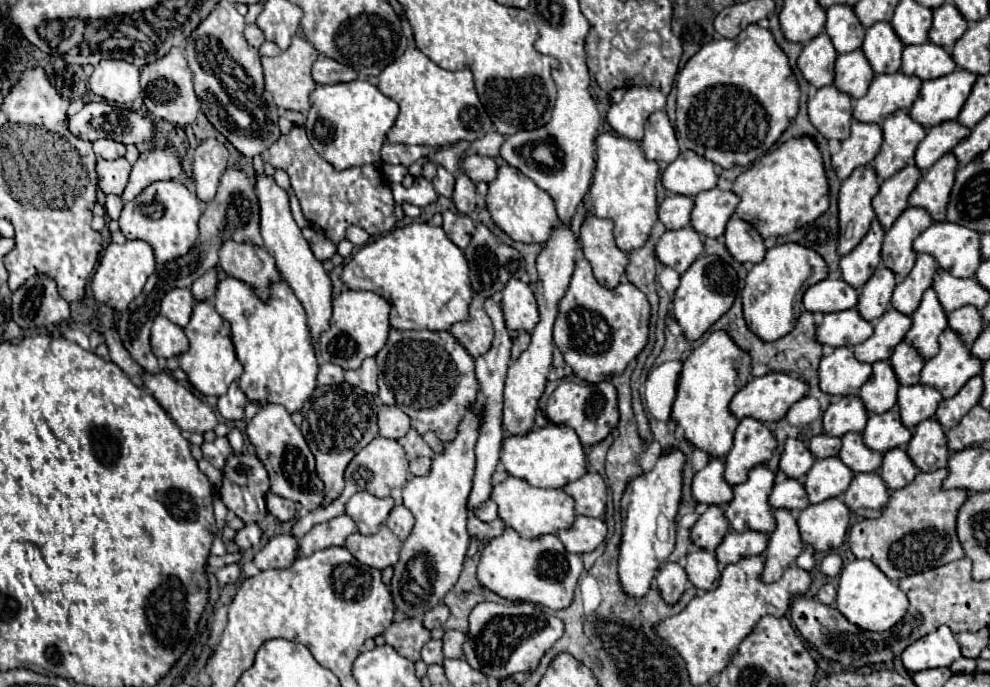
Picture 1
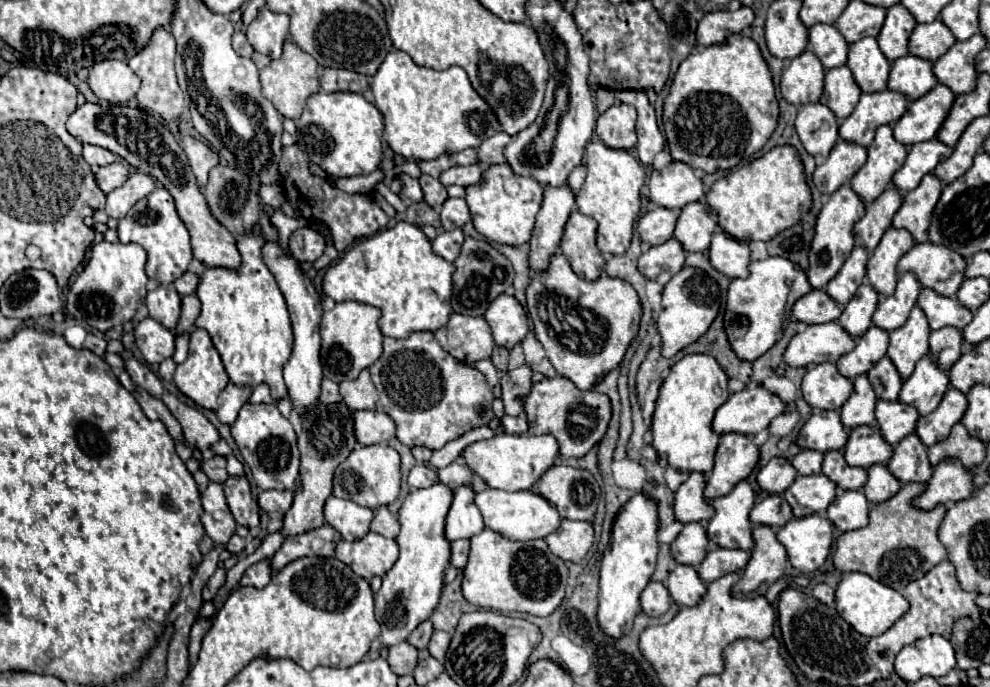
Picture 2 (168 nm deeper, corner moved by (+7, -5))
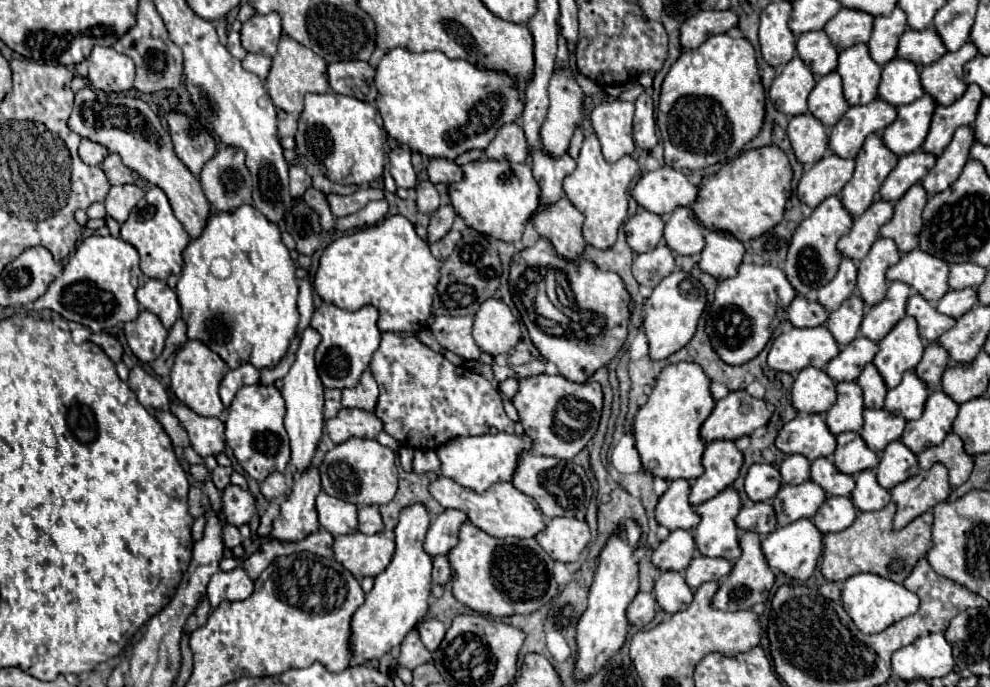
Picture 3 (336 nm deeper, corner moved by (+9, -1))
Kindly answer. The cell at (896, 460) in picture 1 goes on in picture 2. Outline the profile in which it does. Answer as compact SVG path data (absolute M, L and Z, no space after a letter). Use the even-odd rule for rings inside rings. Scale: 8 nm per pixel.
M875 464L867 470L867 484L863 486L863 494L871 504L889 500L899 492L899 488L901 488L899 480L895 480L895 476L887 472L887 466Z

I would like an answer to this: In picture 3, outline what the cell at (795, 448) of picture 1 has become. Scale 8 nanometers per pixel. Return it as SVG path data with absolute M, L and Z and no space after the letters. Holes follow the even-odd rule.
M753 464L745 476L745 492L753 502L769 502L781 488L781 474L773 464Z

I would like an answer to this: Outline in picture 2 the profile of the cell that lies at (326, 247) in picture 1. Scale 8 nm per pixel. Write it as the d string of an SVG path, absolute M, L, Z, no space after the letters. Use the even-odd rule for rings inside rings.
M303 226L291 234L289 250L299 262L315 262L325 250L325 238L317 230Z

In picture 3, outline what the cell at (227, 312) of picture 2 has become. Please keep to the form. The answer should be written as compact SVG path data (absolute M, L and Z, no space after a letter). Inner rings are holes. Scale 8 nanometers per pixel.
M247 204L233 214L213 212L205 232L185 248L183 260L185 266L177 282L177 296L183 310L183 320L187 322L187 336L201 340L205 346L217 352L231 370L239 368L245 362L251 362L259 370L275 368L285 358L291 340L297 336L299 324L295 266L287 246L281 240L279 226L265 220L265 216L257 212L257 208Z

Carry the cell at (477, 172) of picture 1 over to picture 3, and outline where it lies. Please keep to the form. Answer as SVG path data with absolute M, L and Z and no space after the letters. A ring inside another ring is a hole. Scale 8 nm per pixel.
M433 158L427 166L427 174L433 184L439 184L439 182L451 184L451 182L463 180L463 170L455 162L445 160L445 158Z

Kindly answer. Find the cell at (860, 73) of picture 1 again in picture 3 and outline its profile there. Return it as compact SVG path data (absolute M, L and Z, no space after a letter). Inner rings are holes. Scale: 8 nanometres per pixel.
M829 72L829 76L821 76L817 86L809 94L809 112L817 116L825 126L837 124L841 116L845 116L849 104L843 94L843 80L837 72Z

